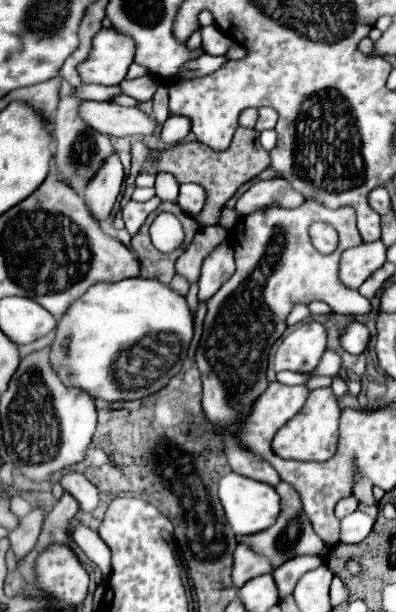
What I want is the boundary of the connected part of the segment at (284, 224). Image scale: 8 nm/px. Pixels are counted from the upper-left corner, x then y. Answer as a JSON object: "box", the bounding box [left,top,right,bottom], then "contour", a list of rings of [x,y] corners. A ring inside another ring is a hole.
{"box":[196,200,370,424],"contour":[[[304,200],[298,208],[278,208],[268,206],[262,210],[256,210],[248,216],[244,216],[230,232],[228,232],[228,244],[234,248],[234,260],[236,260],[236,272],[234,276],[206,302],[208,314],[204,320],[204,334],[200,338],[198,350],[196,350],[196,362],[202,374],[204,384],[204,398],[202,406],[206,416],[216,424],[232,424],[248,414],[250,404],[264,392],[268,386],[266,380],[266,366],[268,366],[268,350],[274,346],[274,342],[286,332],[288,324],[286,318],[292,310],[292,304],[296,302],[312,302],[322,300],[330,304],[330,308],[336,314],[368,314],[370,312],[370,300],[360,296],[358,290],[348,288],[338,278],[338,264],[340,254],[352,246],[362,244],[358,228],[356,228],[356,212],[352,206],[342,208],[326,208],[316,200]],[[312,222],[328,222],[336,228],[340,242],[338,248],[332,254],[320,254],[308,236],[308,228]]]}

